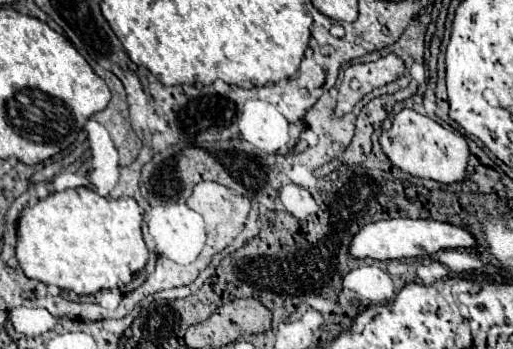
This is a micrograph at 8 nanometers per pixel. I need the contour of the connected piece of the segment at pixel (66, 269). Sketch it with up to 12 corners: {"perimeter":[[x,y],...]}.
{"perimeter":[[88,187],[22,211],[28,279],[78,295],[148,261],[144,211]]}

